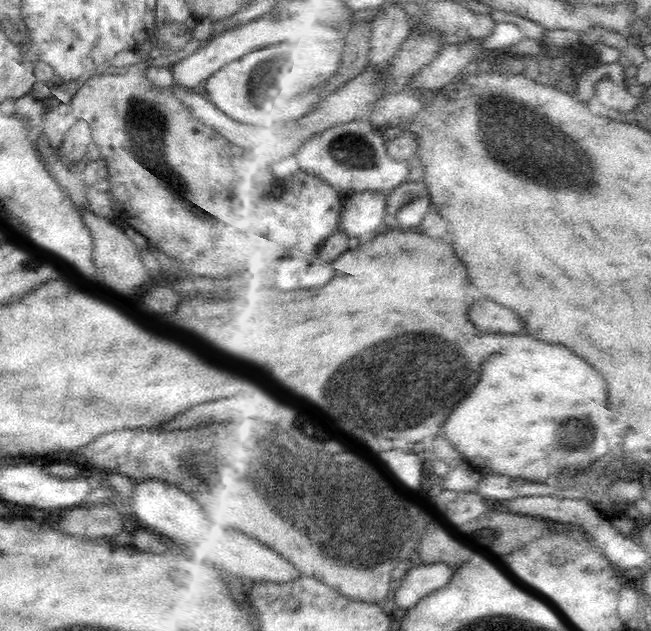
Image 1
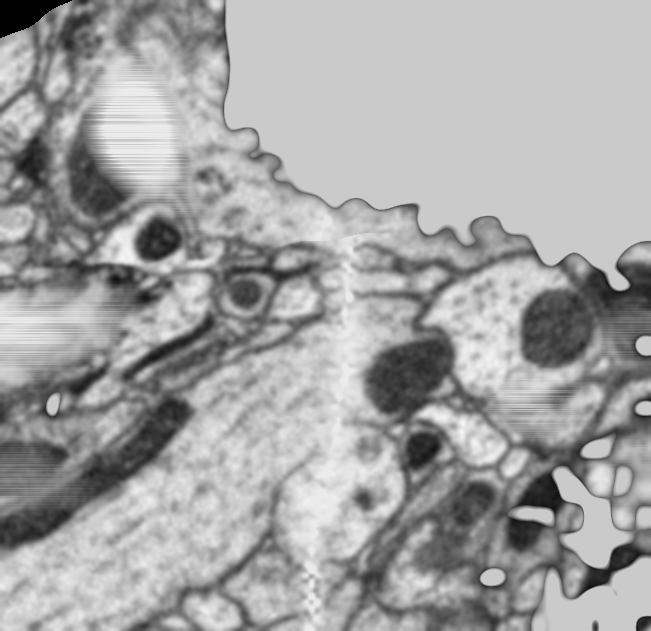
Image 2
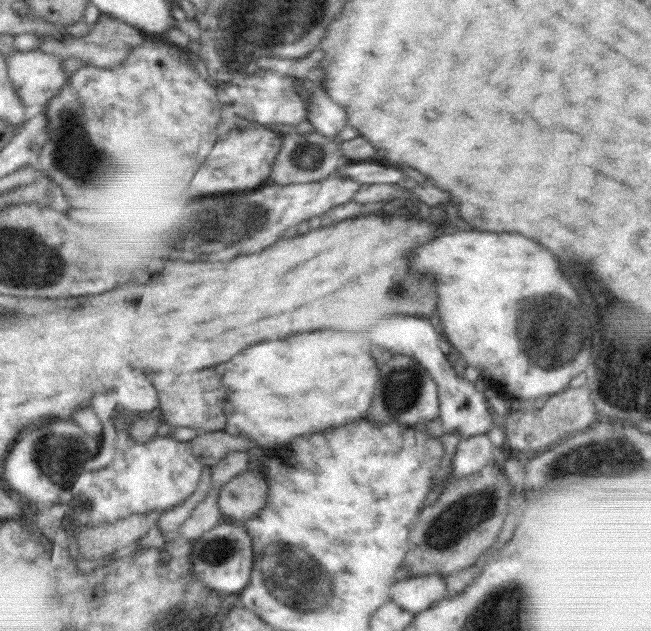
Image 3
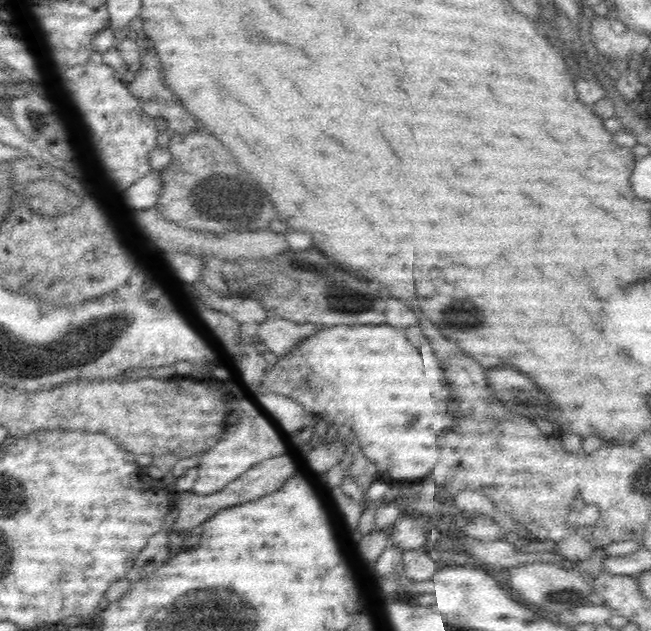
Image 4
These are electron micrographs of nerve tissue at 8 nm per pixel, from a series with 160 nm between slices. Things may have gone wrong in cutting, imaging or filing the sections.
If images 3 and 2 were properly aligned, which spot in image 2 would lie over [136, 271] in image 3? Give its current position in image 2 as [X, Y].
[128, 420]

